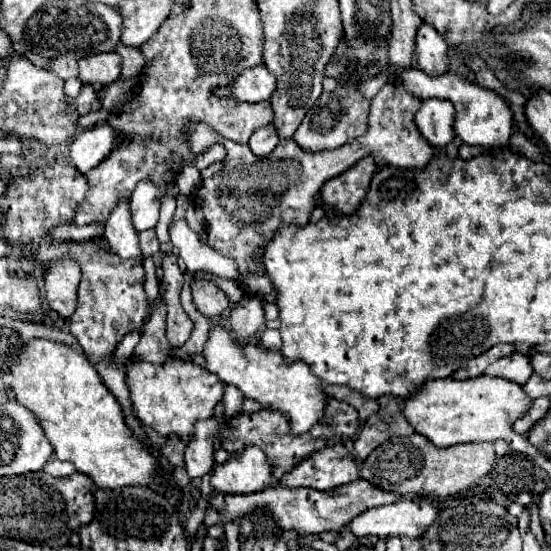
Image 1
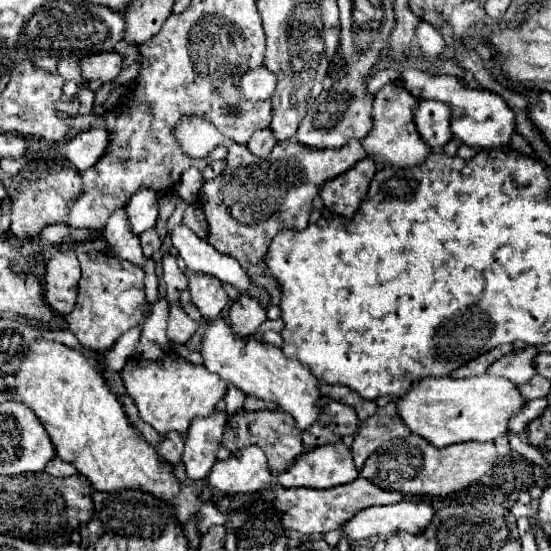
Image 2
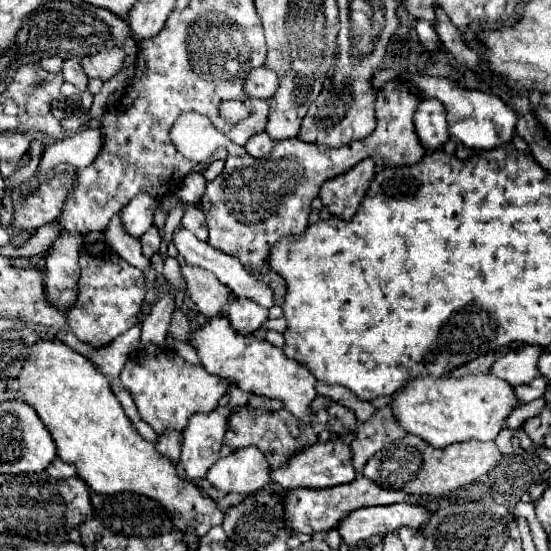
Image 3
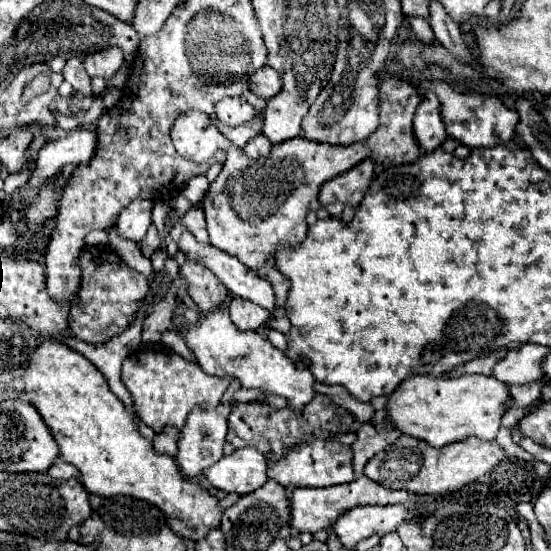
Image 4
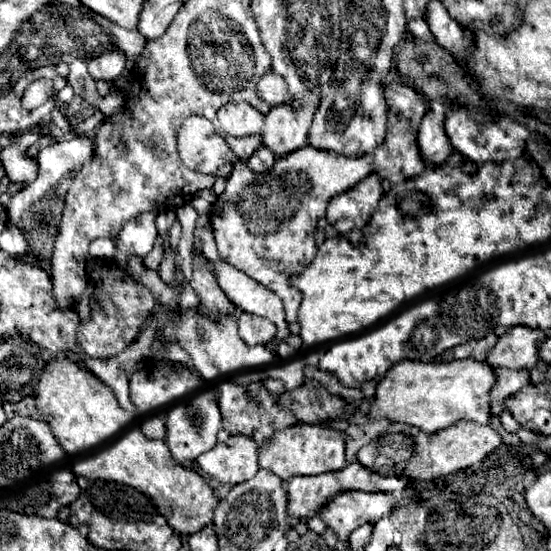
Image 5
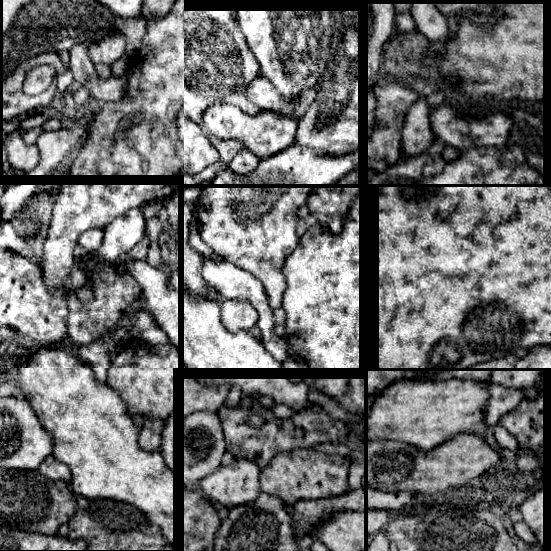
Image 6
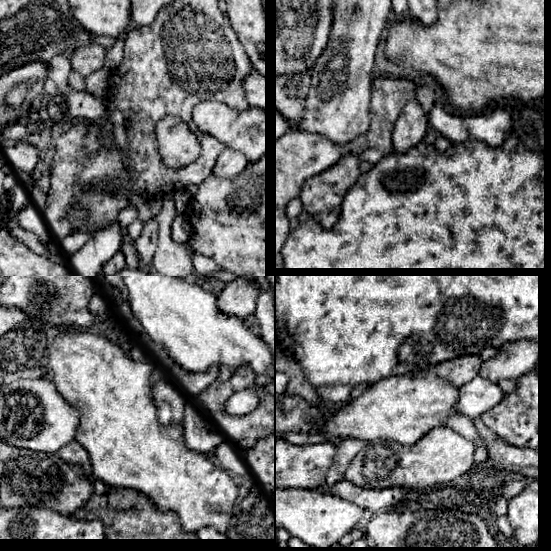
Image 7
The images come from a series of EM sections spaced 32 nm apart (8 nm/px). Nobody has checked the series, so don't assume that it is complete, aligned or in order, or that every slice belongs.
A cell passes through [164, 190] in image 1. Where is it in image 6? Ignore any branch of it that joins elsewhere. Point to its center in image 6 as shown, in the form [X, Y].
[124, 233]

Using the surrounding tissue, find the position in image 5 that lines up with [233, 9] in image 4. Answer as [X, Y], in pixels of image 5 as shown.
[236, 14]

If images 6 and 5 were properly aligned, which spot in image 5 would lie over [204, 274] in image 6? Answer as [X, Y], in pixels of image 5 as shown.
[221, 285]

